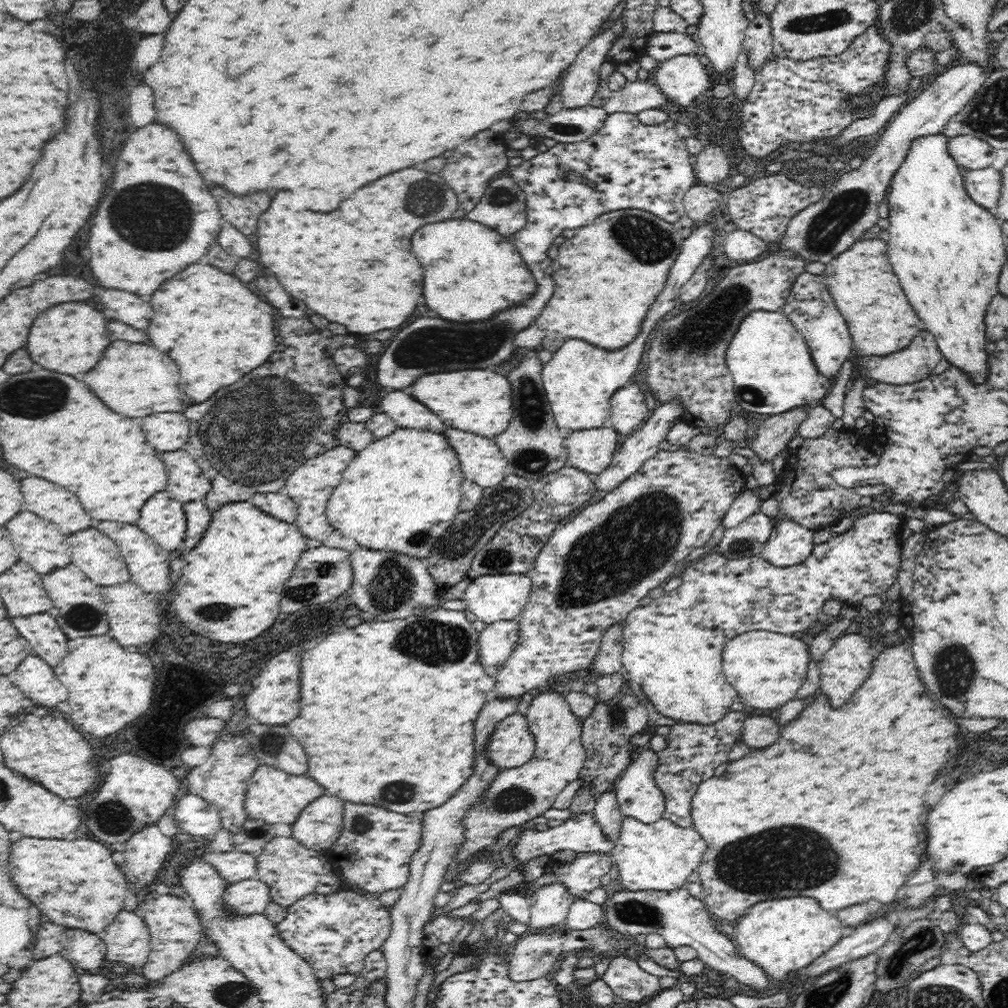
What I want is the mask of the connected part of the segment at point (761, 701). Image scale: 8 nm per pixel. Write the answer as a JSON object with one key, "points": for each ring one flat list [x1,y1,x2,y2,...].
{"points":[[757,630,740,634,726,644,722,666,726,680,738,690,748,706,758,710,774,710,796,698,796,692,806,680,808,660,808,646,799,635]]}

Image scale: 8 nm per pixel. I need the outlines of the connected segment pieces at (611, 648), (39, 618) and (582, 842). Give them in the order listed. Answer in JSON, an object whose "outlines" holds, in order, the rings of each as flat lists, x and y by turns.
{"outlines":[[[622,624,610,627,602,636,601,650,592,664,592,677,623,673]],[[49,612,17,616,11,619,11,623,18,634,30,643,32,654,36,654,52,668,57,667,68,654,69,638]],[[593,811,573,813,572,818,568,818,559,826,550,827,545,831,535,831,526,829,520,832,518,840,511,846,513,858,519,862,519,867,523,870,526,862,532,856,542,856,542,854,552,855,558,850,574,850,576,853,588,852,606,852,611,853,615,847,615,841,610,840,605,833,601,824,595,819]]]}

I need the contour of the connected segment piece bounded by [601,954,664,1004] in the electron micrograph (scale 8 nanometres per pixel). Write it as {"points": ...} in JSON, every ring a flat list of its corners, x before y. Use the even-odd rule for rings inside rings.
{"points":[[624,954,611,958,608,969,601,976,614,995,637,1004,644,1003,646,998,652,998,664,990,659,978,642,970,634,959,626,958]]}

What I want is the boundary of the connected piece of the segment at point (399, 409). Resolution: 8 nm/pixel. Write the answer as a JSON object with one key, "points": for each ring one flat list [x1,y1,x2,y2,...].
{"points":[[394,389,388,396,384,396,379,410,390,416,399,428,416,428,432,432,444,432,446,428,446,425,440,422,440,418,434,412,430,412,430,408,406,394,406,389]]}

